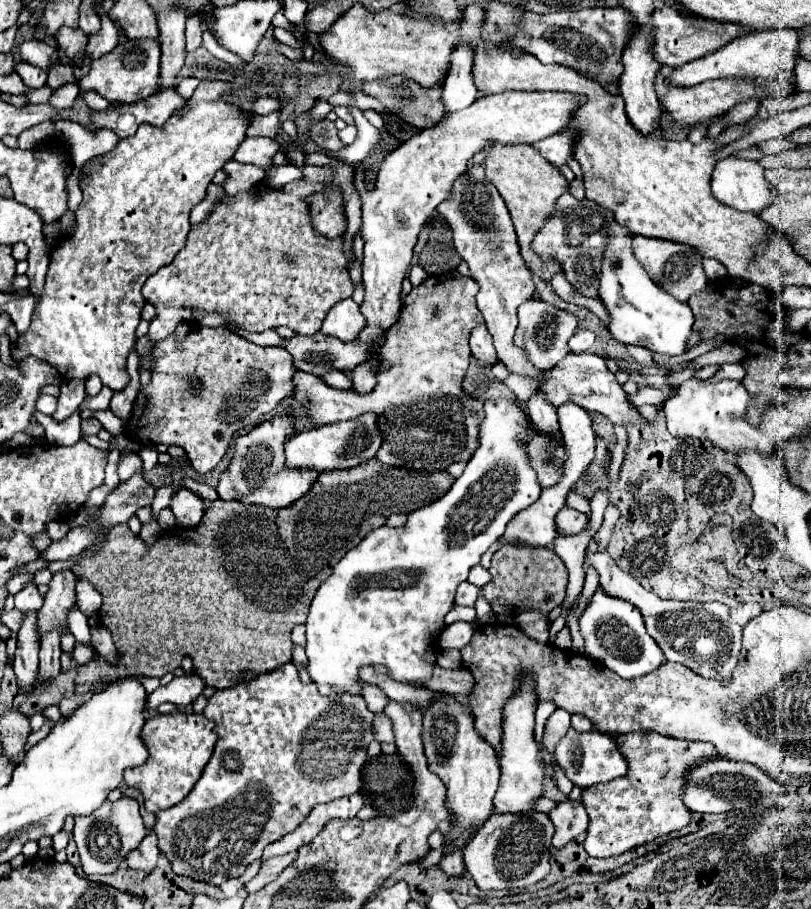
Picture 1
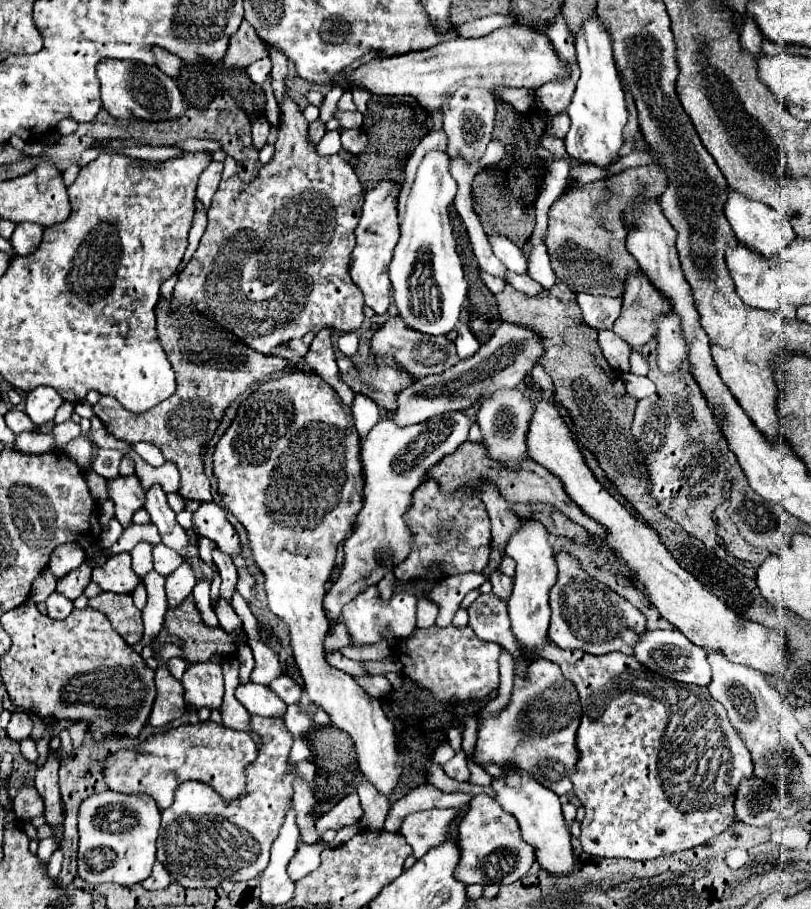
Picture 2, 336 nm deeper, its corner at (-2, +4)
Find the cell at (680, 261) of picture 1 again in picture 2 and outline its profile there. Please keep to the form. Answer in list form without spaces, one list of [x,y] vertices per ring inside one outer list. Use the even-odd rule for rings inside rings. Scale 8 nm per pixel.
[[[638,272],[628,278],[622,296],[622,314],[614,322],[614,332],[630,346],[644,346],[654,338],[654,318],[670,312],[668,300]]]

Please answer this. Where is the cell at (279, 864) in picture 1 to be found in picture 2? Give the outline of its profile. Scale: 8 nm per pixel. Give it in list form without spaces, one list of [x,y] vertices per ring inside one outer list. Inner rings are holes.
[[[352,792],[346,798],[342,798],[330,812],[326,812],[322,818],[318,818],[316,830],[318,830],[318,834],[324,834],[328,828],[340,830],[344,826],[358,822],[360,818],[362,818],[360,800],[358,800],[358,794]]]

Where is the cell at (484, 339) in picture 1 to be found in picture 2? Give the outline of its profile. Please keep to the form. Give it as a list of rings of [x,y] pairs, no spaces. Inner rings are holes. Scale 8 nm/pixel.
[[[448,412],[448,414],[442,414],[442,416],[434,416],[434,418],[430,418],[422,424],[414,424],[414,426],[406,426],[406,428],[398,428],[398,424],[394,424],[392,420],[382,418],[366,434],[366,438],[360,444],[360,458],[364,462],[364,476],[366,476],[364,508],[358,516],[356,530],[344,542],[344,564],[342,564],[340,576],[324,596],[324,610],[326,610],[326,614],[330,616],[330,620],[334,624],[340,622],[342,608],[350,600],[354,600],[354,596],[364,592],[368,586],[378,584],[384,578],[384,574],[388,574],[394,566],[398,566],[402,560],[406,560],[406,556],[410,554],[410,528],[406,528],[404,514],[410,510],[412,492],[422,484],[426,472],[434,464],[438,464],[444,456],[452,454],[462,442],[468,440],[470,426],[472,426],[472,420],[464,412]]]

